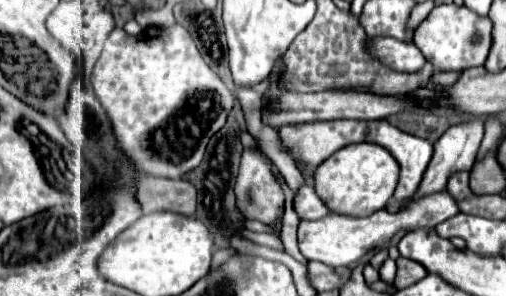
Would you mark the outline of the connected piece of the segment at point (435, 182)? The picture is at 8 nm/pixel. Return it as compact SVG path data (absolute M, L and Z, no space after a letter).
M471 120L467 124L451 126L435 142L431 166L427 166L427 174L423 174L423 182L419 184L417 194L413 194L411 198L419 198L419 194L435 194L435 190L447 188L451 174L471 170L481 138L483 120Z

